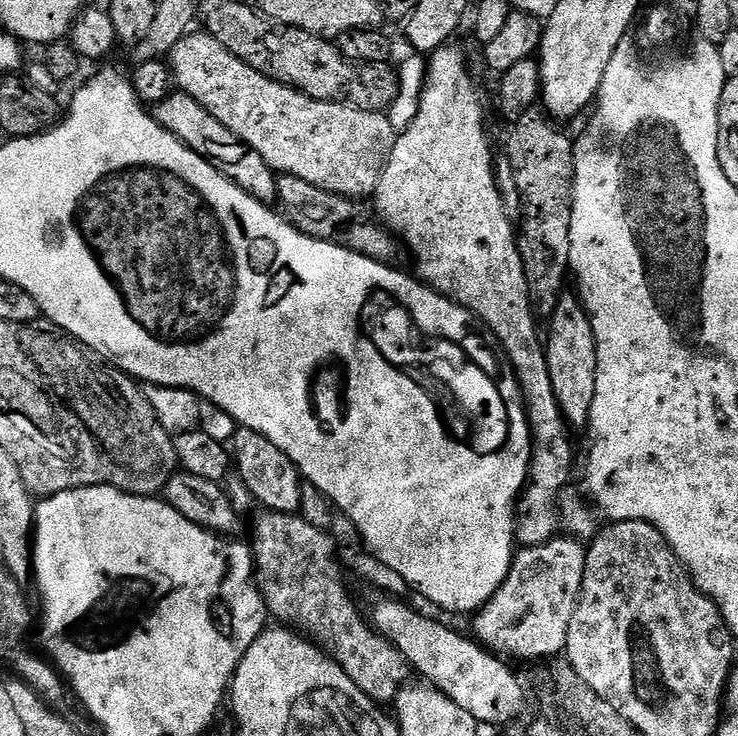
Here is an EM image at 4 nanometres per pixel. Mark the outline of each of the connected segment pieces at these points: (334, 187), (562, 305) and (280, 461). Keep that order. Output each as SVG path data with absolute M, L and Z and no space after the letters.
M203 30L193 31L174 46L170 67L175 87L214 114L243 144L262 154L273 172L297 176L339 196L364 198L360 196L375 193L398 135L385 113L367 112L349 103L322 102L274 82L246 66Z
M561 295L552 308L546 332L546 362L550 370L550 382L554 386L554 398L558 398L560 413L573 429L587 429L590 406L594 400L594 382L598 370L598 350L594 342L594 330L590 326L588 312L580 303L579 295Z
M240 426L235 429L237 432L232 436L230 443L230 460L234 465L235 475L246 482L253 501L261 509L270 512L291 512L299 513L300 501L302 499L302 477L300 471L290 462L270 438L258 434L254 430Z

